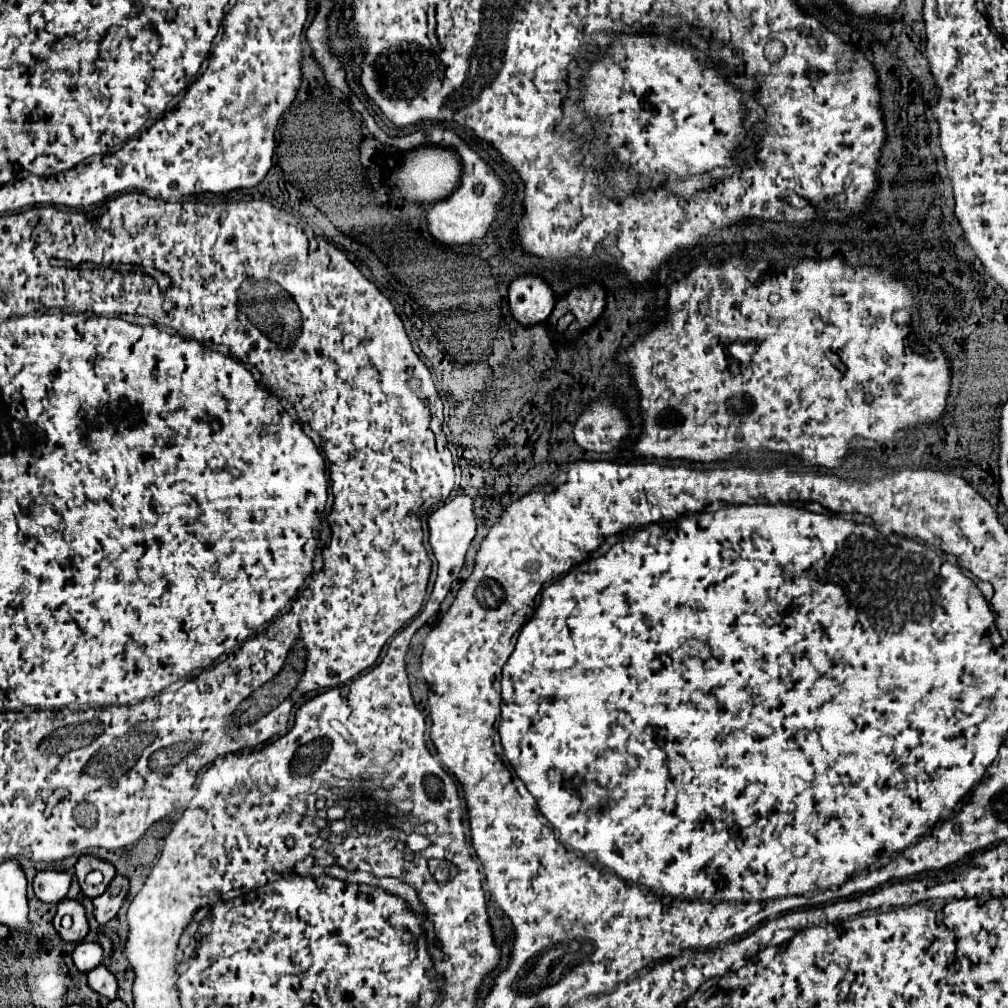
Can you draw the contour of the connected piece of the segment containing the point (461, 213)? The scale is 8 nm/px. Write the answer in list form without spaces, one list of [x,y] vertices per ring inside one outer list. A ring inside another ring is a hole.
[[[447,129],[447,143],[443,145],[453,147],[461,155],[461,161],[463,161],[461,187],[445,201],[439,201],[437,205],[433,205],[427,211],[427,219],[429,219],[429,231],[437,241],[449,247],[451,245],[457,247],[457,245],[467,245],[471,241],[483,239],[487,235],[487,231],[491,229],[497,217],[497,207],[507,195],[507,185],[499,175],[495,175],[493,167],[487,161],[483,161],[455,131]]]

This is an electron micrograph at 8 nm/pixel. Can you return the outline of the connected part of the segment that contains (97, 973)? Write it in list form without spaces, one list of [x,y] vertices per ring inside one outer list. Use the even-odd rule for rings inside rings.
[[[105,965],[95,967],[95,971],[89,971],[87,977],[89,977],[89,987],[93,991],[97,991],[99,995],[105,995],[111,1001],[117,997],[117,979]]]

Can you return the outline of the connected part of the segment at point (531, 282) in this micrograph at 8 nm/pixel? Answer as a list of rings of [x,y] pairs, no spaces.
[[[521,275],[509,285],[509,307],[519,323],[535,325],[551,315],[555,295],[541,275]]]

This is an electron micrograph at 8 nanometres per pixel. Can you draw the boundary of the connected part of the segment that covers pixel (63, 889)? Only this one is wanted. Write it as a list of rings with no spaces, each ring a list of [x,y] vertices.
[[[43,869],[33,879],[33,891],[43,903],[59,903],[65,899],[71,885],[71,871],[55,871]]]

